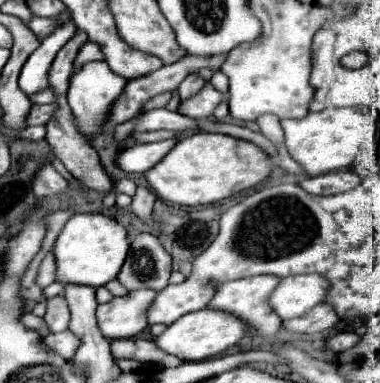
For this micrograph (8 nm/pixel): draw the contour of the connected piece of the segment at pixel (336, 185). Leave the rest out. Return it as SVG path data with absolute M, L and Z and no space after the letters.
M338 171L338 173L318 175L318 177L306 177L300 183L300 187L304 191L308 191L310 195L338 195L338 193L358 187L360 183L362 183L362 179L356 173Z

